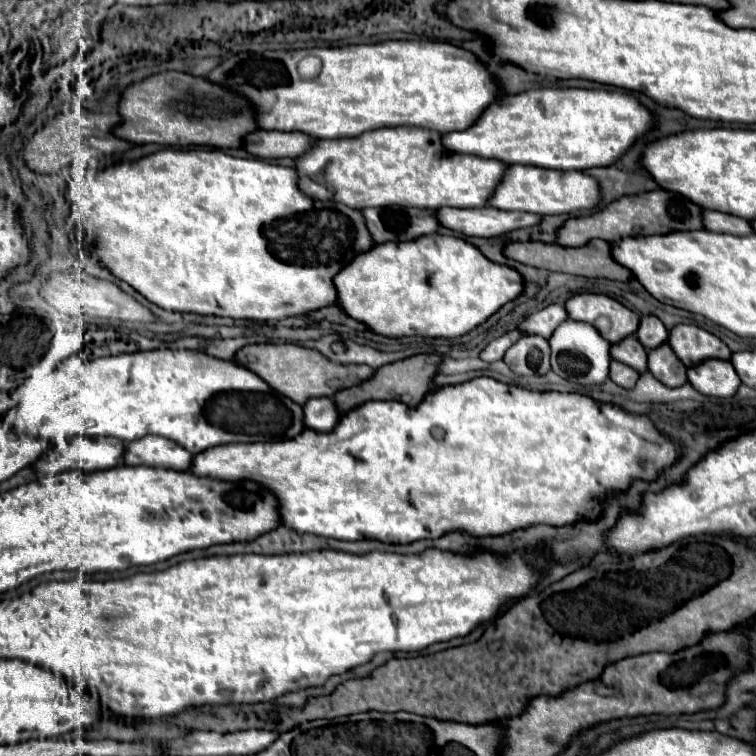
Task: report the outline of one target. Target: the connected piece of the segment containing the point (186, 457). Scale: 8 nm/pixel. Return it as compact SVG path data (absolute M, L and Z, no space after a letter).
M145 436L139 440L133 440L125 446L123 464L129 466L163 466L163 468L175 468L175 470L189 470L191 468L193 454L185 448L179 448L173 440L161 438L161 436Z

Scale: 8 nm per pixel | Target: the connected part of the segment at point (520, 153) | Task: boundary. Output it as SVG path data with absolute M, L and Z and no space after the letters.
M539 88L495 100L481 112L473 126L463 132L441 136L443 148L451 152L493 158L505 164L529 164L551 170L585 170L593 166L613 164L637 138L653 124L653 116L633 96L611 90L581 90L581 88Z

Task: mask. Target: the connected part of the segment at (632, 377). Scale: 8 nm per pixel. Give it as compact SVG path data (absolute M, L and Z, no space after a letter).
M611 360L611 368L609 368L609 378L623 386L623 388L633 388L635 382L639 380L639 372L635 372L633 368L629 368L627 364L621 364L617 360Z

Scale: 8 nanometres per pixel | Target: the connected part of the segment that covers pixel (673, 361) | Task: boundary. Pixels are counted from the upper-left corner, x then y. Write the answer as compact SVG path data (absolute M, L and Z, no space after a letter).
M661 344L659 348L649 350L647 368L665 386L681 386L687 382L687 368L683 362L679 362L679 358L675 358L669 344Z

